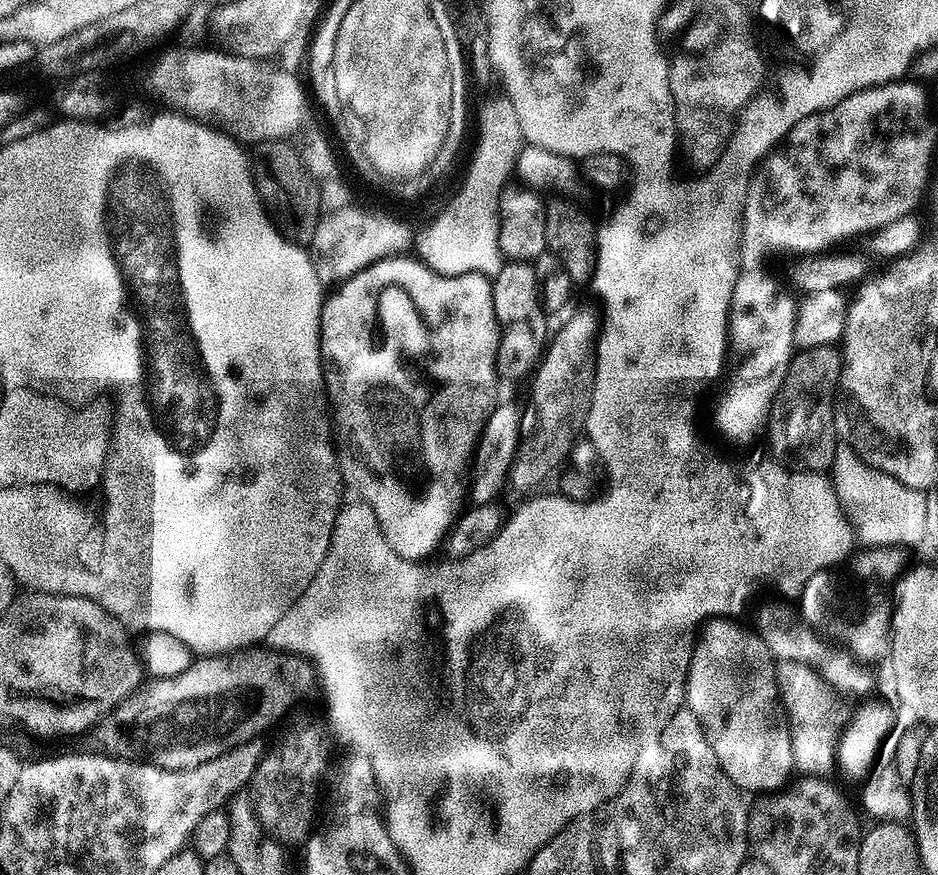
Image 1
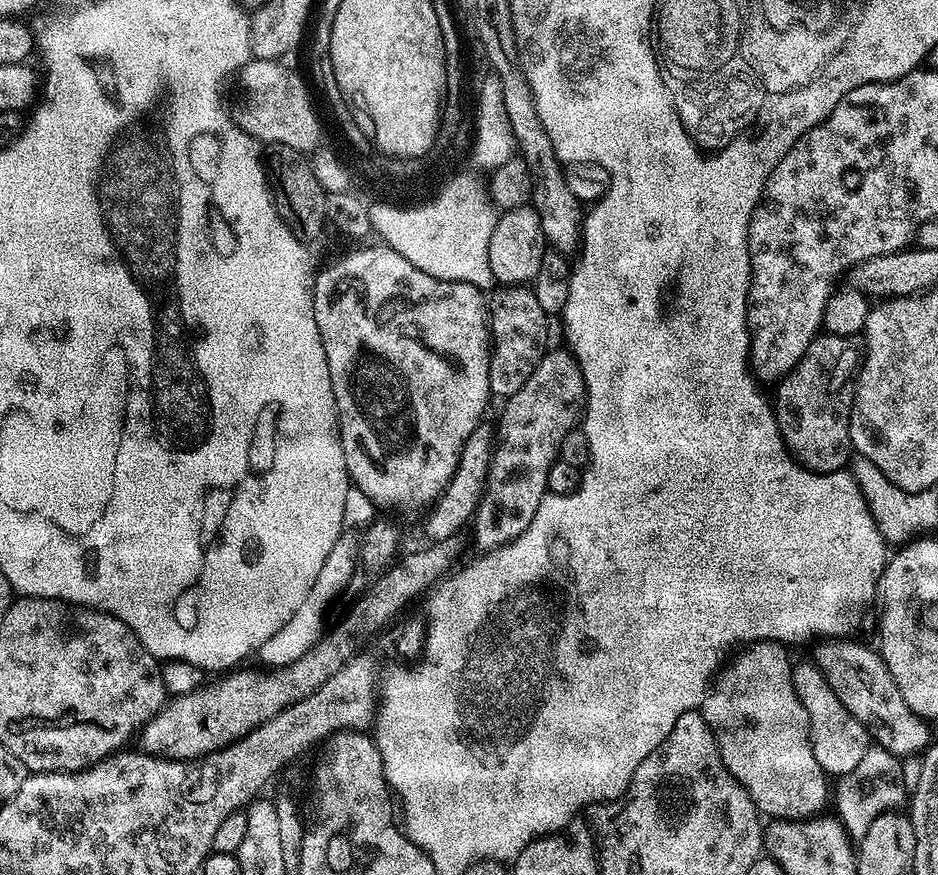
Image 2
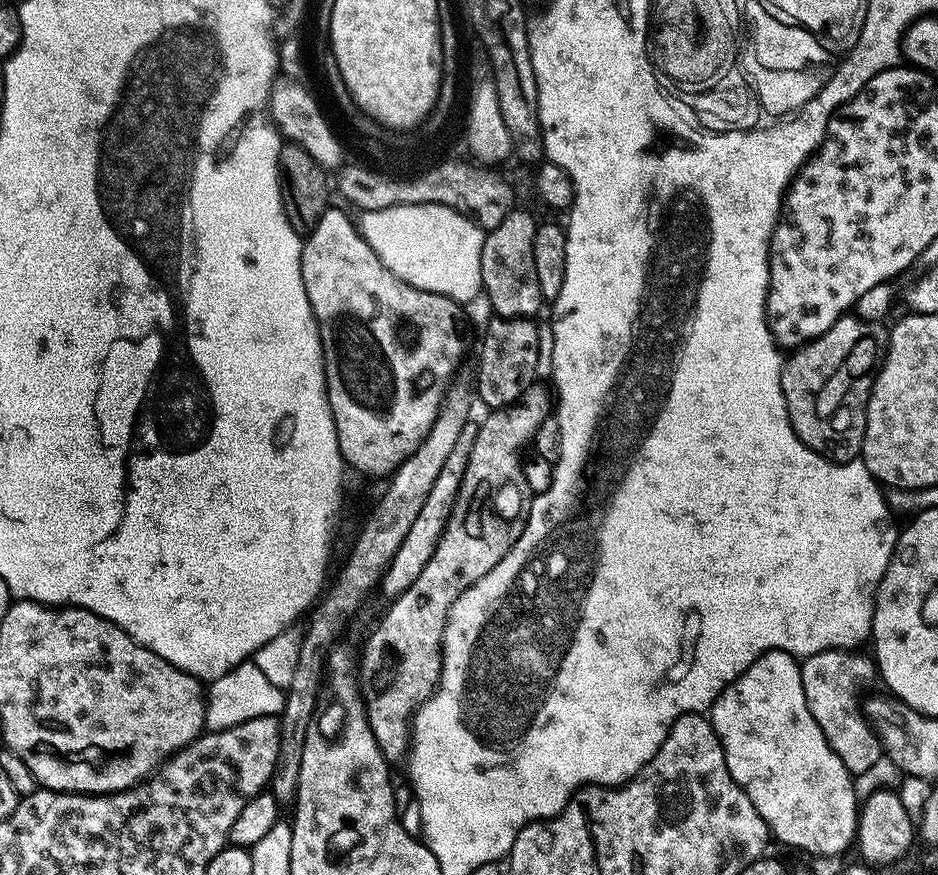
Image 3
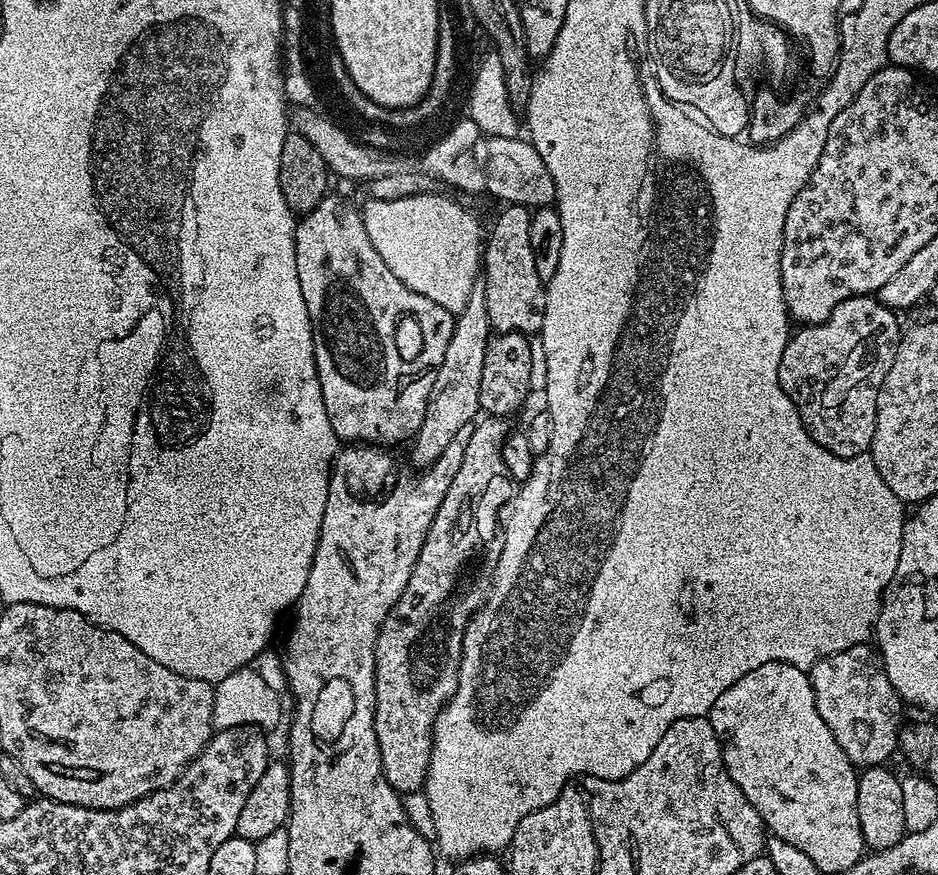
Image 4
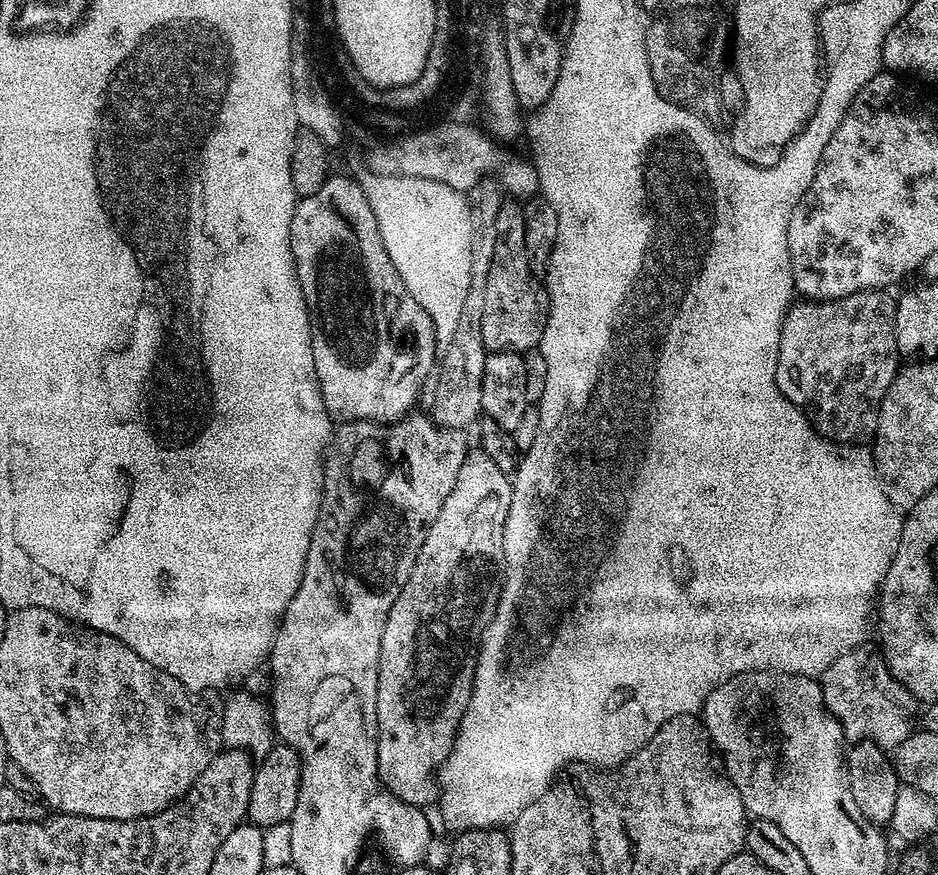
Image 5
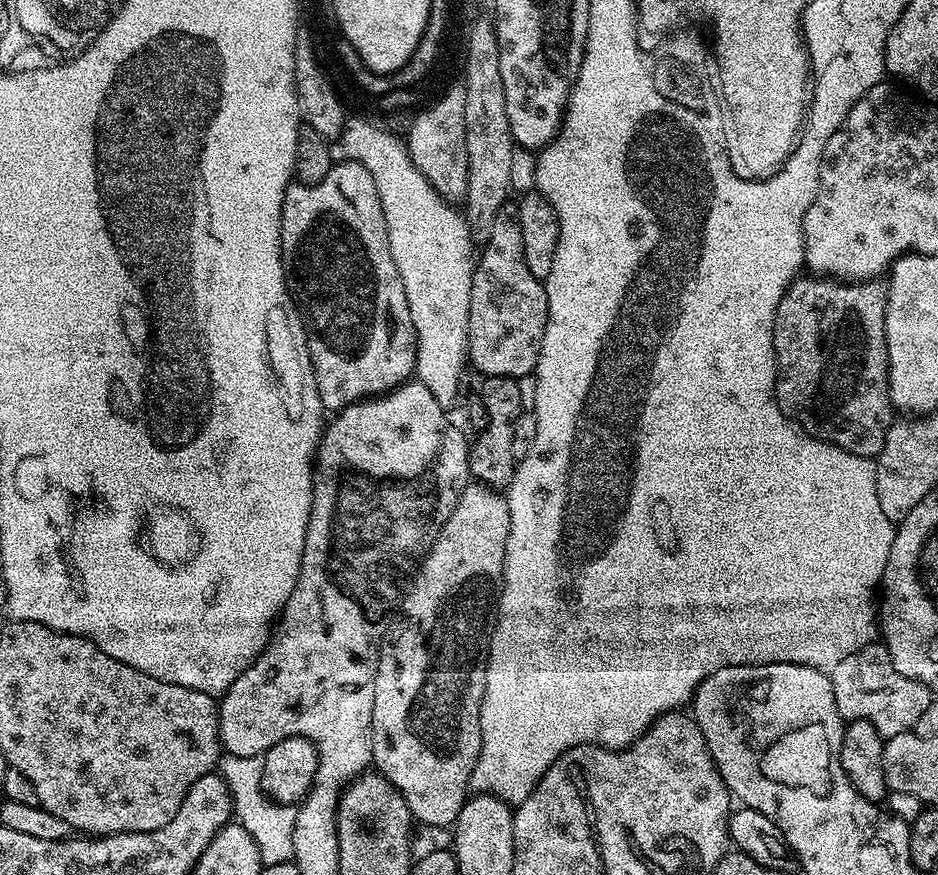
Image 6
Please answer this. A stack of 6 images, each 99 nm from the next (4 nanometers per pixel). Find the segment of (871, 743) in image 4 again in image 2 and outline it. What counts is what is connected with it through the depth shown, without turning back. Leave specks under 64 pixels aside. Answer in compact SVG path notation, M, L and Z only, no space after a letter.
M815 662L797 663L792 669L792 681L794 690L802 706L806 706L806 714L813 724L814 758L818 758L822 770L829 777L839 778L850 774L861 762L863 755L868 752L870 745L870 737L862 726L862 722L858 722L858 718L854 718L854 714L850 714L850 710L846 710L842 702L838 702L838 694L830 690L830 682L826 682L822 670Z

